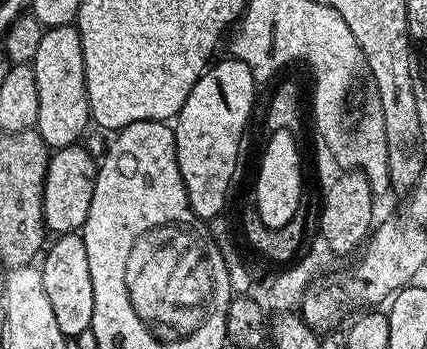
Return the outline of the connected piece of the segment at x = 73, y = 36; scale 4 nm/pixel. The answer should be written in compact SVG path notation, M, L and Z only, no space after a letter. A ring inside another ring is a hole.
M76 25L50 26L32 60L35 85L39 91L37 135L53 150L75 146L82 141L85 129L91 126L87 100L87 76L83 68L83 40Z

